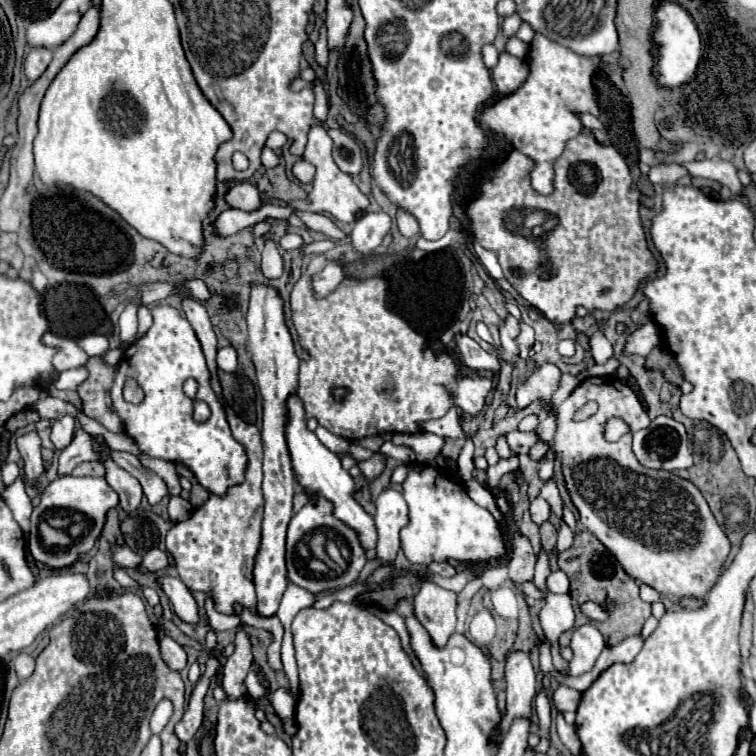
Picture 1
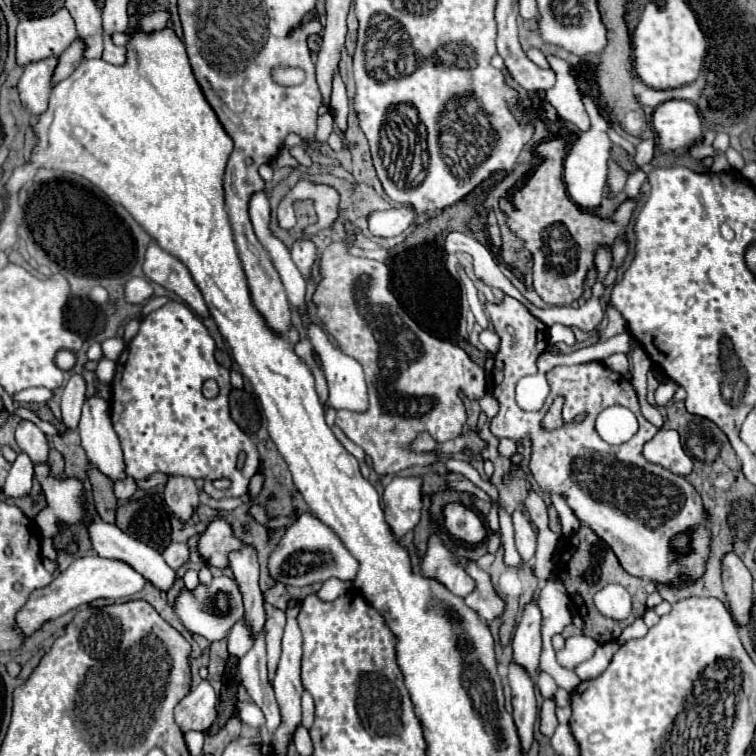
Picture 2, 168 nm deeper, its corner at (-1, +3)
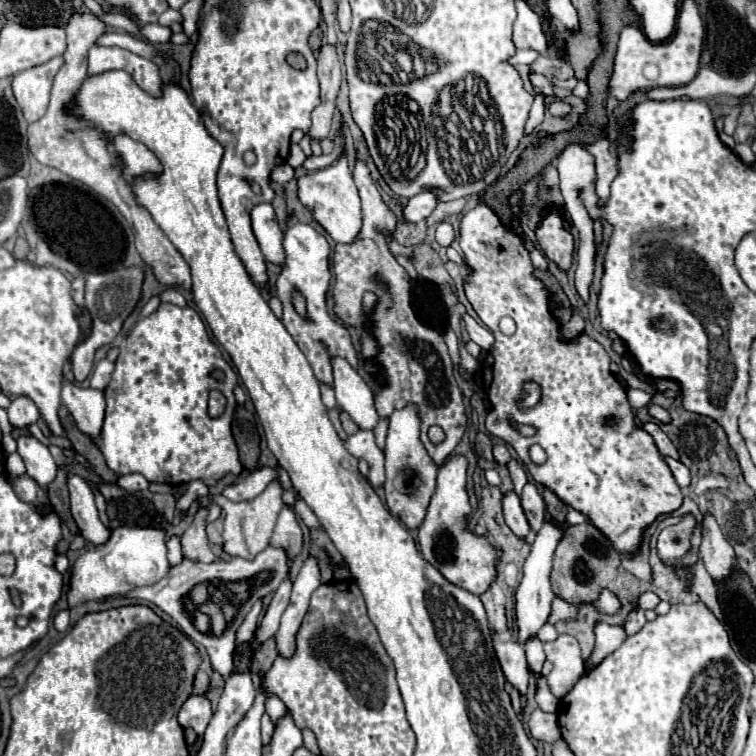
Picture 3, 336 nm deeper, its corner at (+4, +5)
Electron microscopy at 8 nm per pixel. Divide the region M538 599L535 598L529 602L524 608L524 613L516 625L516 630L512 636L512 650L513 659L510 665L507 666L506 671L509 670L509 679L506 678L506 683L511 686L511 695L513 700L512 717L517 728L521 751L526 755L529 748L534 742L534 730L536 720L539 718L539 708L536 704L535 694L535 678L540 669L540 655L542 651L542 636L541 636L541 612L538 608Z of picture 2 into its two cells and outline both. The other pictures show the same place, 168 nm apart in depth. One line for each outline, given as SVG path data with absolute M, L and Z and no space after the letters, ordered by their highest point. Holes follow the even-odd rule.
M535 598L524 608L512 636L512 662L528 672L531 679L537 678L542 651L541 612Z
M511 661L506 668L508 670L509 679L506 678L506 683L511 686L512 717L519 735L521 751L526 755L534 742L533 726L539 718L539 708L535 700L536 683L519 664Z

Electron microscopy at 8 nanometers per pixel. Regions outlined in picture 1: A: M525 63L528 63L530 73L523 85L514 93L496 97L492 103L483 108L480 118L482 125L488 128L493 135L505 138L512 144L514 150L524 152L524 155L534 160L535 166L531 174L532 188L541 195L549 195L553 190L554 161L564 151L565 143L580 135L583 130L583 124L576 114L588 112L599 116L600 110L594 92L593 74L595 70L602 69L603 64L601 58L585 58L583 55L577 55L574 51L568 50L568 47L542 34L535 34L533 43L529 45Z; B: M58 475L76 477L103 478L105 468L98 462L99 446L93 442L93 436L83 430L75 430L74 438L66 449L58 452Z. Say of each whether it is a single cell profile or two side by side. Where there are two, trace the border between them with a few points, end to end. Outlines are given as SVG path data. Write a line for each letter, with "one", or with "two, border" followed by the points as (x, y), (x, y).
A: one
B: two, border (97, 461), (93, 459), (78, 464), (71, 473)

